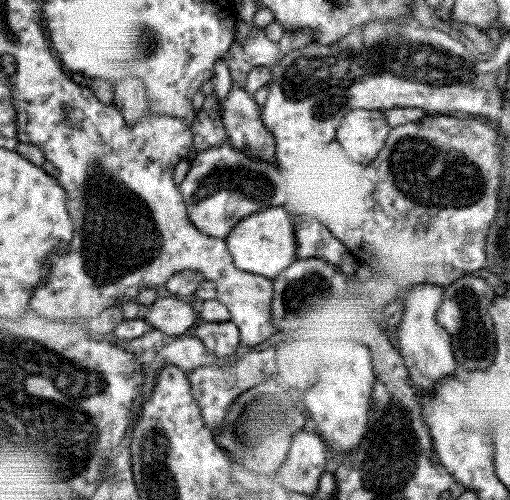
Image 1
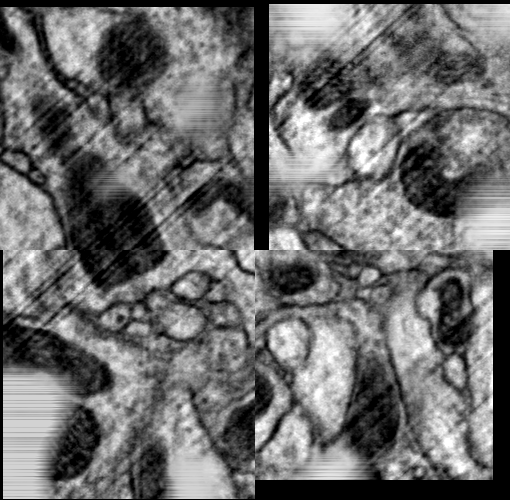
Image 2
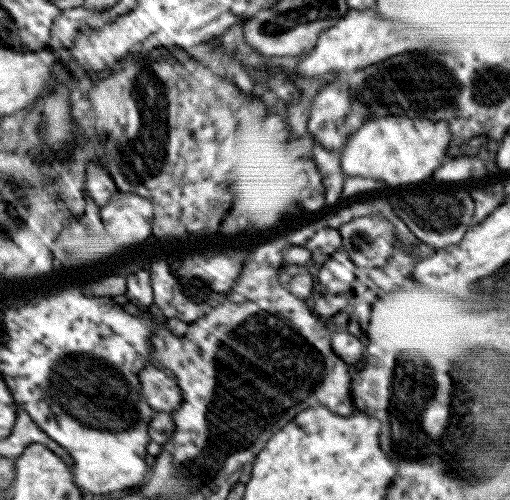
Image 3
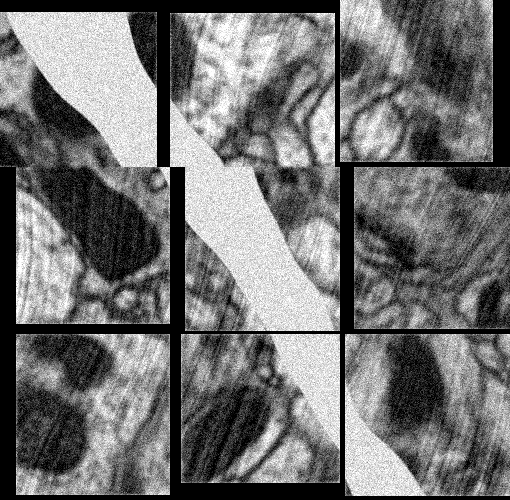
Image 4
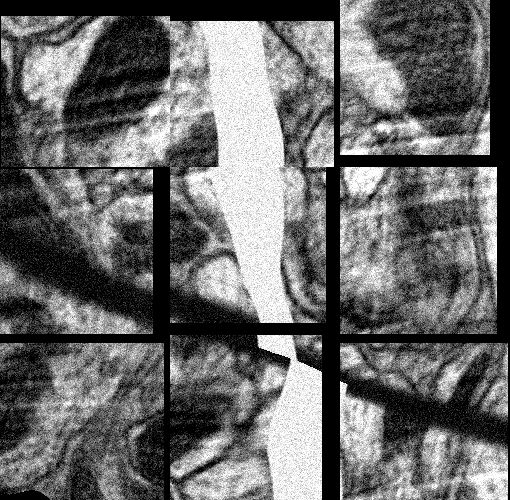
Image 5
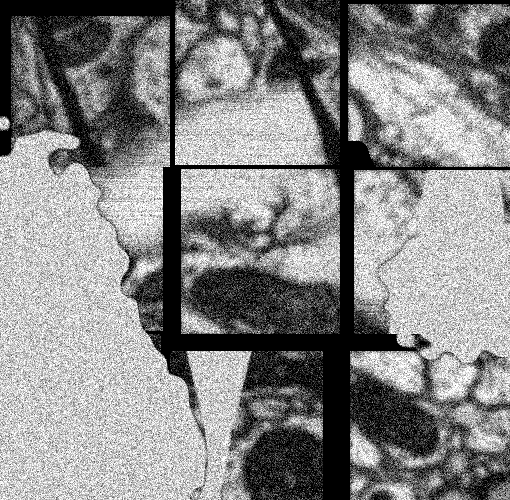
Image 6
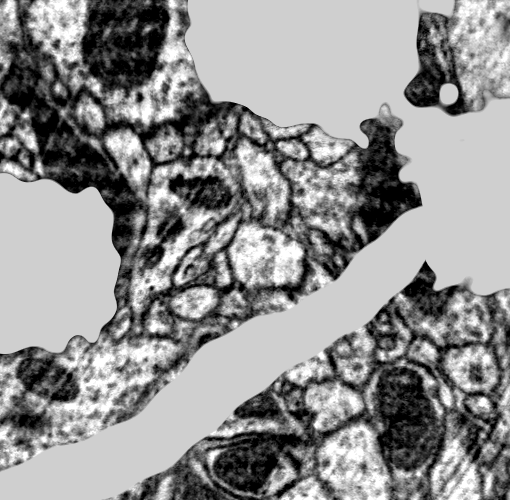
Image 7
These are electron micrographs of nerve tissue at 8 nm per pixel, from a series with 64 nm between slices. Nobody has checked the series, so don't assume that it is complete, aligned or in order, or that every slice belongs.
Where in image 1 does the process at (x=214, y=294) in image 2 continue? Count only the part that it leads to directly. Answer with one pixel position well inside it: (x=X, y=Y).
(x=206, y=291)

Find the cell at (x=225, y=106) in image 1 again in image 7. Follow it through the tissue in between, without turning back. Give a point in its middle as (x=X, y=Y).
(x=270, y=193)

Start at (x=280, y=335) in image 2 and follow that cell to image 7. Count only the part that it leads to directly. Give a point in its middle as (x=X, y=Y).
(x=328, y=405)

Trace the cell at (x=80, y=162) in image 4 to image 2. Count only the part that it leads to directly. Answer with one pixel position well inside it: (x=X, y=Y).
(x=128, y=116)

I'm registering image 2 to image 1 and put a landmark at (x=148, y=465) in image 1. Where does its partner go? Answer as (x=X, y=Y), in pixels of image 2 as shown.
(x=147, y=473)

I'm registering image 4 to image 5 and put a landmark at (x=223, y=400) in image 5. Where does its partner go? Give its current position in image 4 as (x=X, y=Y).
(x=260, y=403)

